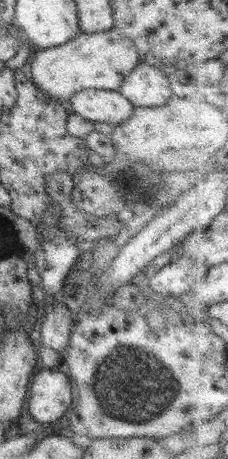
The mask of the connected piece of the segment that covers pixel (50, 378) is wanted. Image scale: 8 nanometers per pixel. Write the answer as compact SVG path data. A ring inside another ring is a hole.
M42 368L30 383L27 411L44 427L56 421L72 401L69 377L59 369Z

